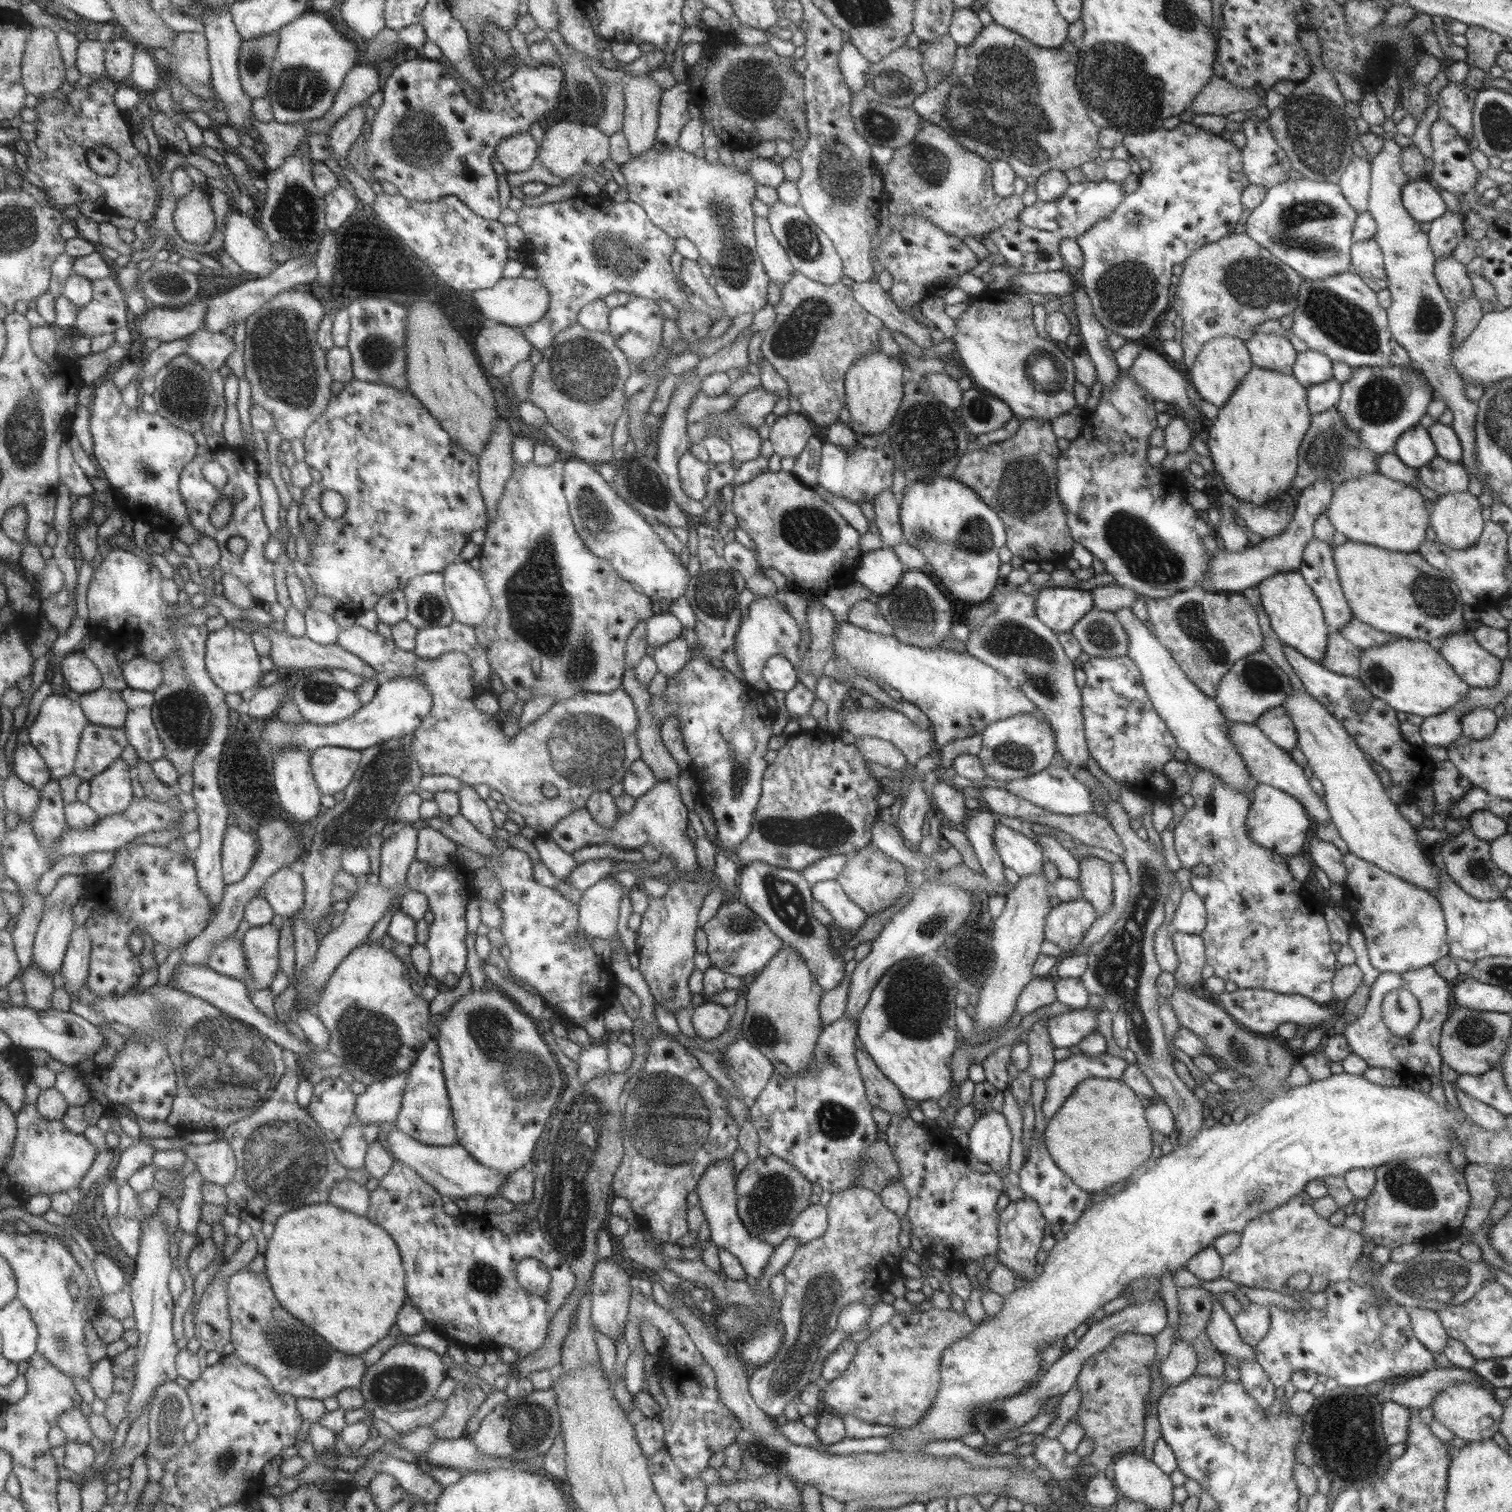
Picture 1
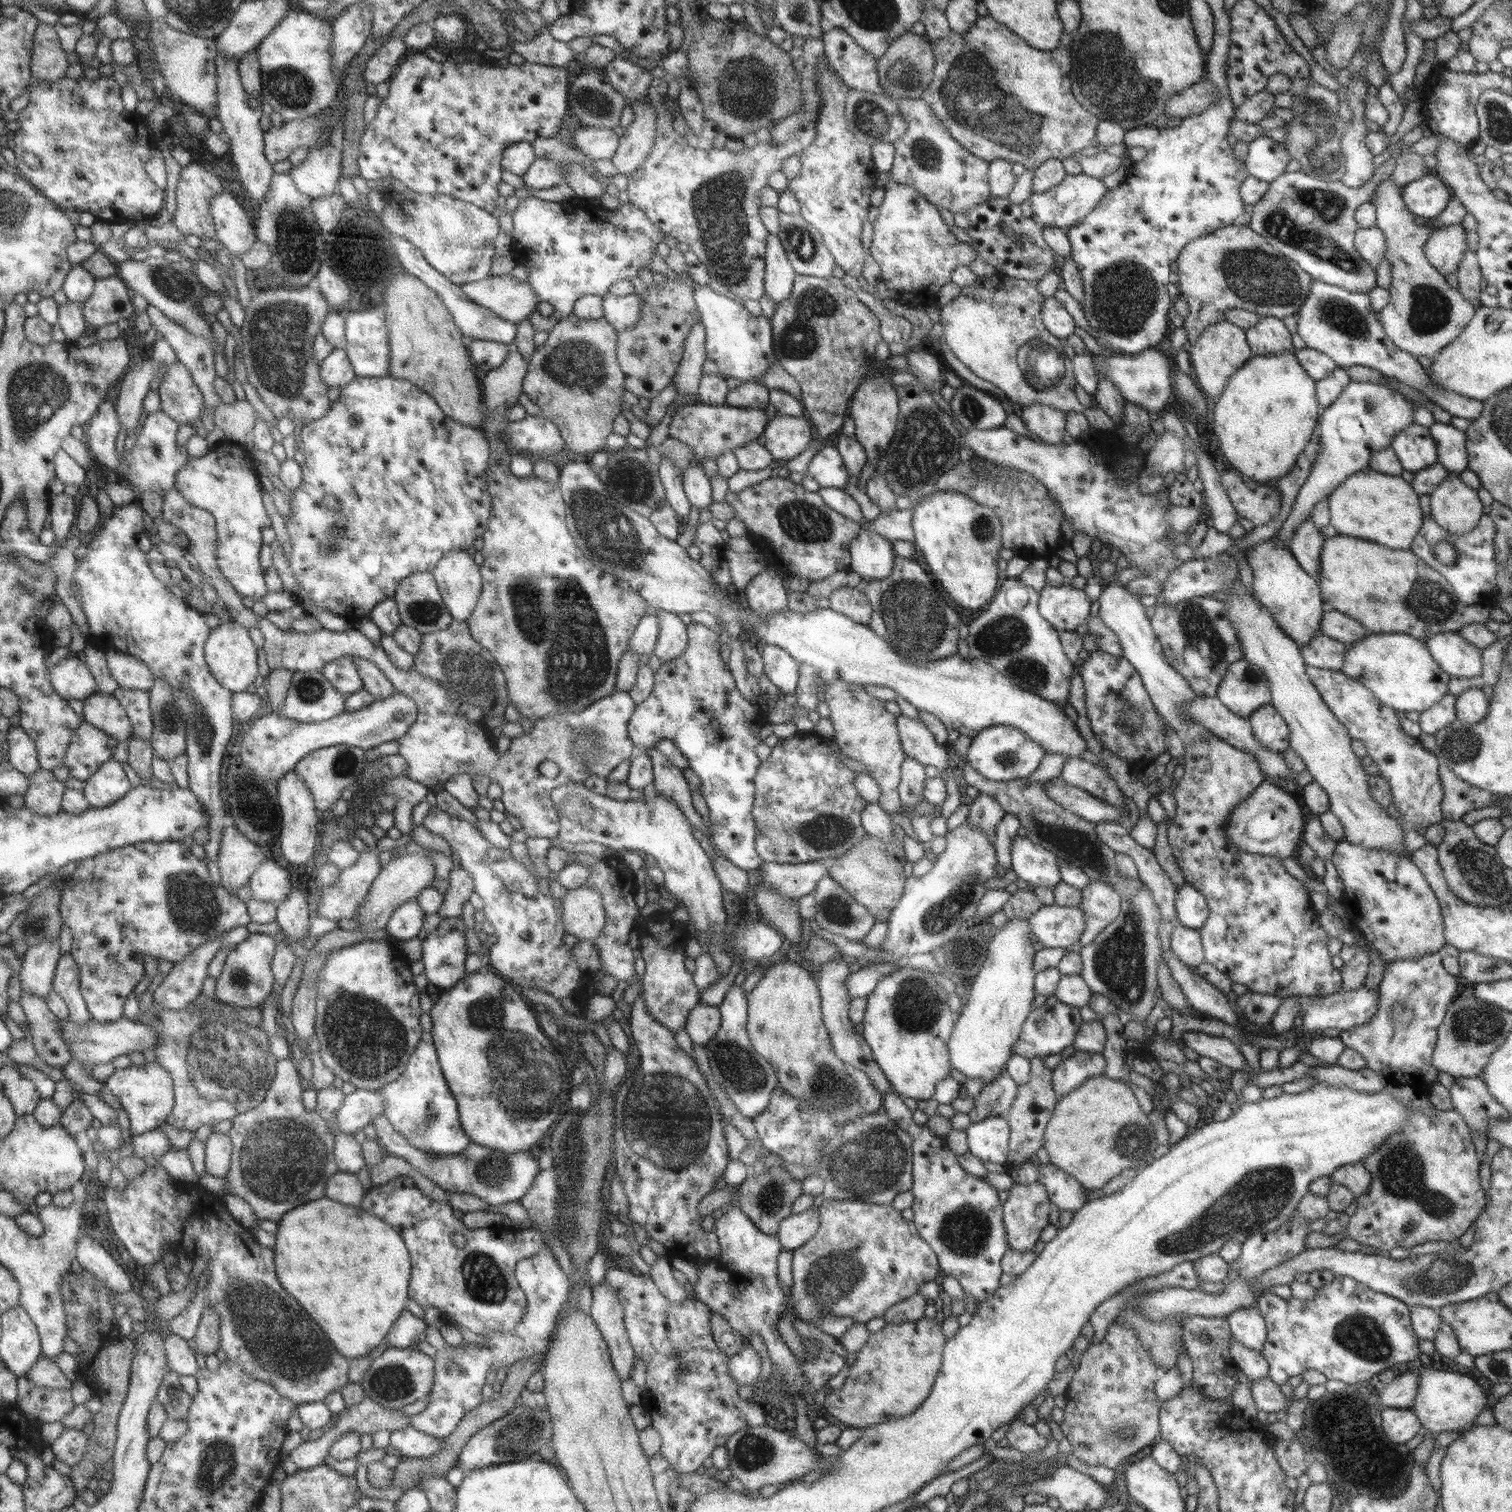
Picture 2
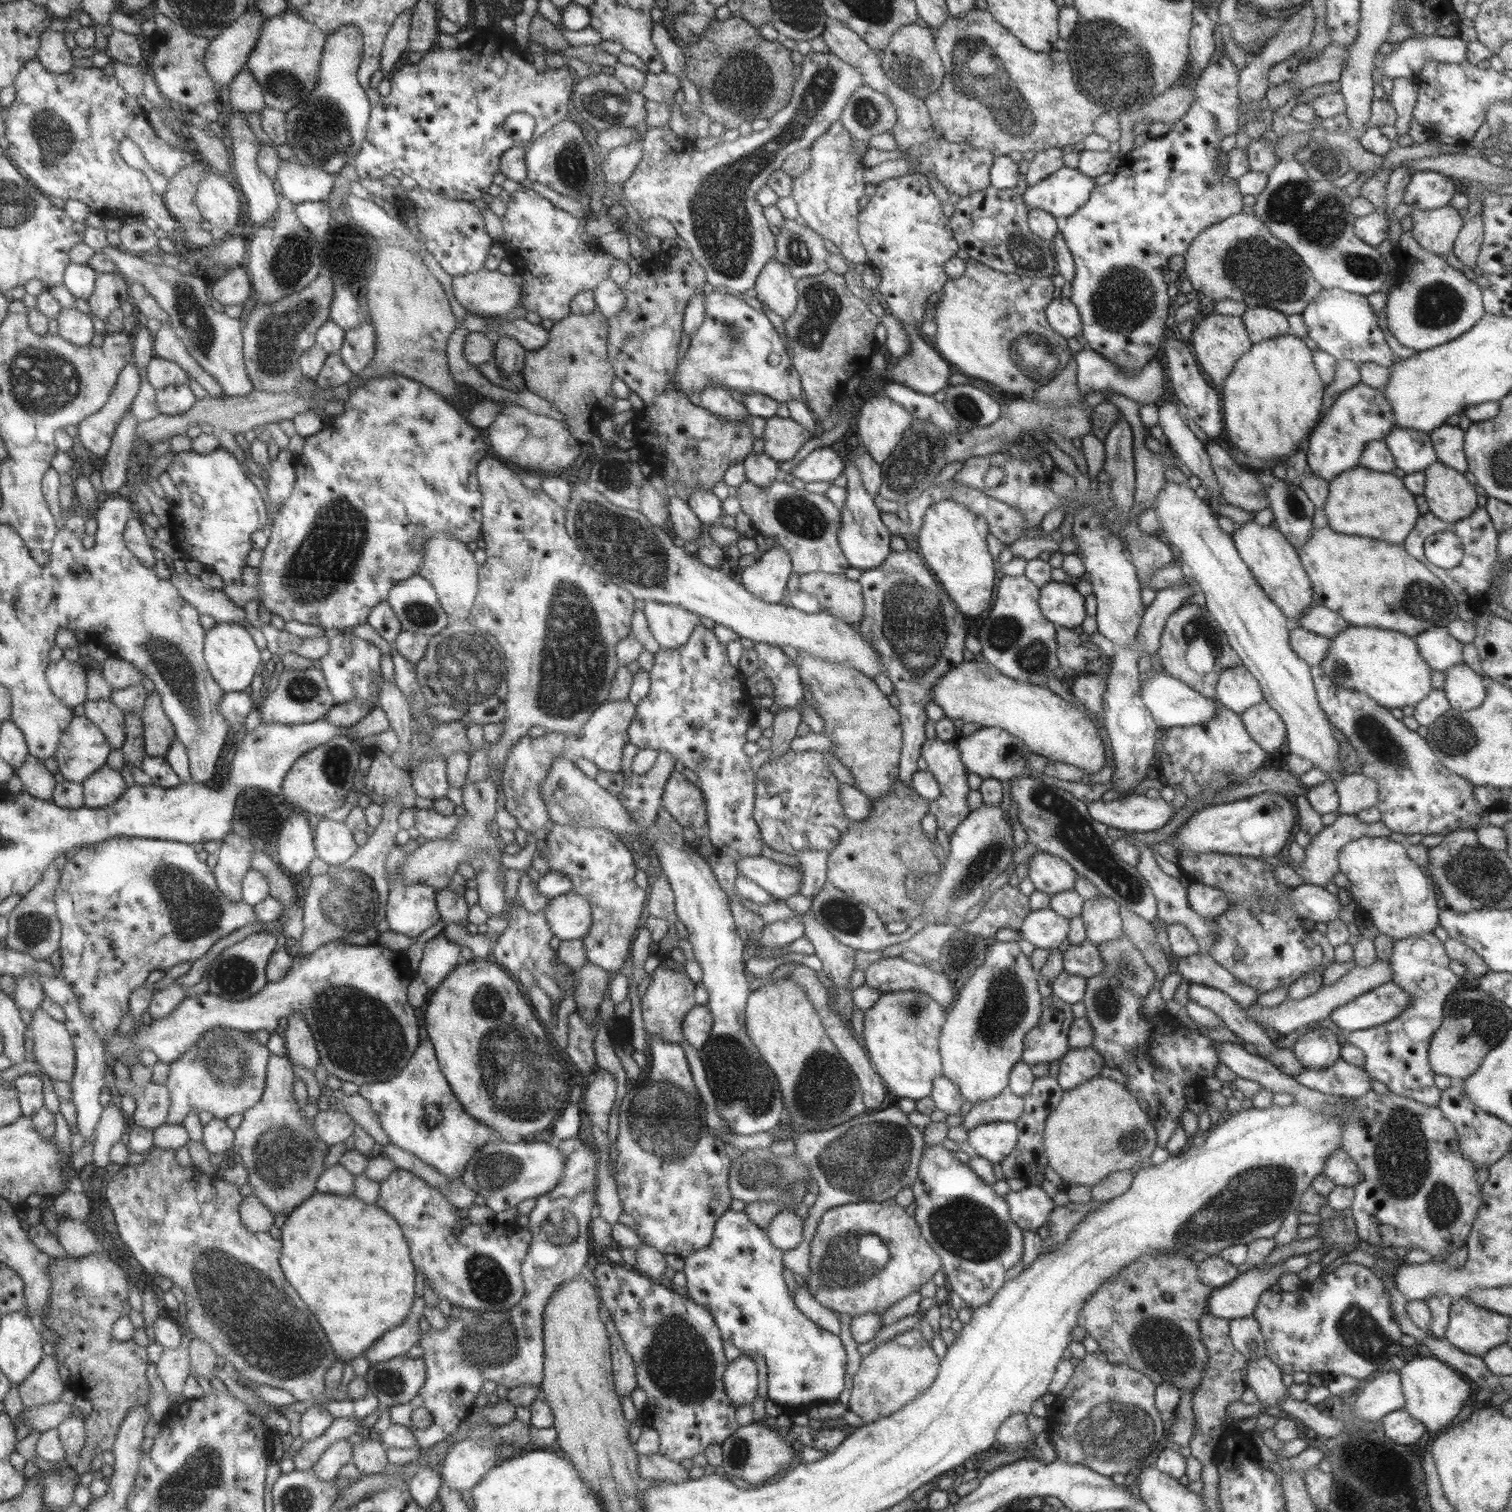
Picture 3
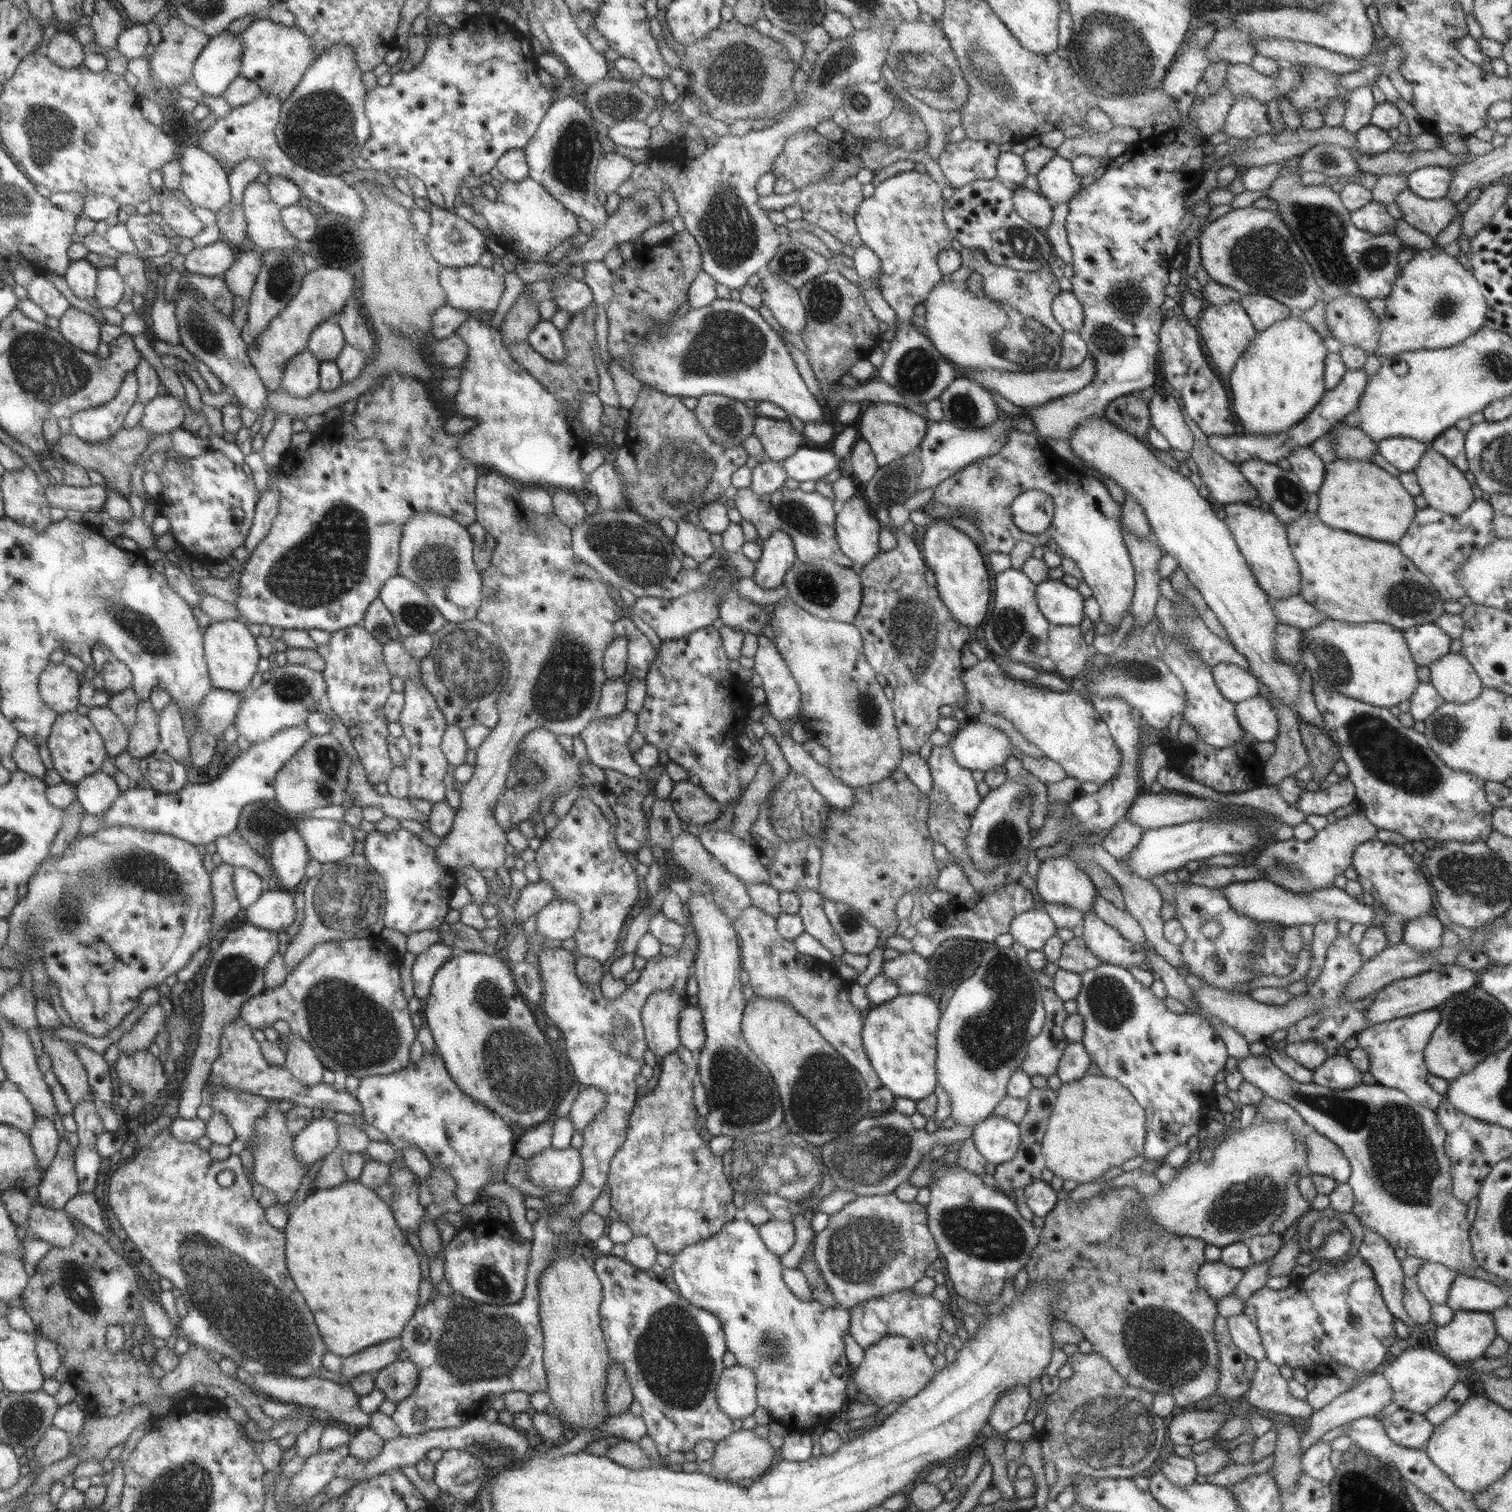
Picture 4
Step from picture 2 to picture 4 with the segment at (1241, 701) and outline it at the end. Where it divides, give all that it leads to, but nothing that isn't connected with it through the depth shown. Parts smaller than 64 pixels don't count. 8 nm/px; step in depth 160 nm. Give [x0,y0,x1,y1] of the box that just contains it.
[1212,663,1261,703]

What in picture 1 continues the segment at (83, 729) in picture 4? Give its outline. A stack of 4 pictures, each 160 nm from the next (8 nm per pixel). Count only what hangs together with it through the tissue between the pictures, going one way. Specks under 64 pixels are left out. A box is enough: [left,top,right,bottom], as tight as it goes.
[74,723,129,781]

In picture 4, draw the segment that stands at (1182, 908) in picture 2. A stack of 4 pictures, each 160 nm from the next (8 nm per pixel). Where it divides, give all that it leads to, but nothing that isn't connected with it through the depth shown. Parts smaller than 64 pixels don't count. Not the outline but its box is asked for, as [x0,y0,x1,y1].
[1220,879,1373,927]

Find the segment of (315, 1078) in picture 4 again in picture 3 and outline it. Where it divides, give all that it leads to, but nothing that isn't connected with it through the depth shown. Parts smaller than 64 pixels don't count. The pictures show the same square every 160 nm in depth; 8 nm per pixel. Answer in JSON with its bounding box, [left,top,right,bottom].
[280,1013,320,1072]

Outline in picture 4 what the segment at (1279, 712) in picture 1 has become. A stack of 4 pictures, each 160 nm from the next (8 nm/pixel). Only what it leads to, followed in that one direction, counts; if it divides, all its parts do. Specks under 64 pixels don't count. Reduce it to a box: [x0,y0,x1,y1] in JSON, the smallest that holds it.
[1235,694,1277,744]

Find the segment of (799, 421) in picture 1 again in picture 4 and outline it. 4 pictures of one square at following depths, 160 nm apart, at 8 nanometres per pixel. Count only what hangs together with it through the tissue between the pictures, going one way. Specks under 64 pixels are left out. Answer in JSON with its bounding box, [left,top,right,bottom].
[753,416,804,462]

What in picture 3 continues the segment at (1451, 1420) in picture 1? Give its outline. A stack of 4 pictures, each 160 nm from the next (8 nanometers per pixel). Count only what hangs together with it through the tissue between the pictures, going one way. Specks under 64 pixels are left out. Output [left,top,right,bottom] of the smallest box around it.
[1398,1356,1469,1435]

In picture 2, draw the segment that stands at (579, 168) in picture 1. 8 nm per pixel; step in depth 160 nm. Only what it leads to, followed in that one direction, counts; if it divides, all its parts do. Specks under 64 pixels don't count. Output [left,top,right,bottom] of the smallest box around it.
[567,127,618,160]

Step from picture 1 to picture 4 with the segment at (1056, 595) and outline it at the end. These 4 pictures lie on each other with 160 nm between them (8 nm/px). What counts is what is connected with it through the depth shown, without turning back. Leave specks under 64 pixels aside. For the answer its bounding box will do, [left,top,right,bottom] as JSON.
[1035,577,1084,626]

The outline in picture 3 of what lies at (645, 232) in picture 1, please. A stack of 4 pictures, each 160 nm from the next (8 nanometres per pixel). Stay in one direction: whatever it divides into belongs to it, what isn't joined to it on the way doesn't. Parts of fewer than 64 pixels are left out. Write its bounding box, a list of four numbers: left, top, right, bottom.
[499,188,614,321]

